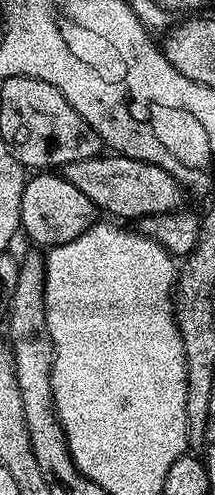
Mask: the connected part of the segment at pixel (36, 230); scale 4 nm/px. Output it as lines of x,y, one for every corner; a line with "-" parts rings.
40,171
29,176
22,191
22,207
20,208
20,223
23,232
28,232
32,241
37,241
43,247
65,245
78,235
82,235
98,220
98,210
74,183
70,183
63,175
52,171

